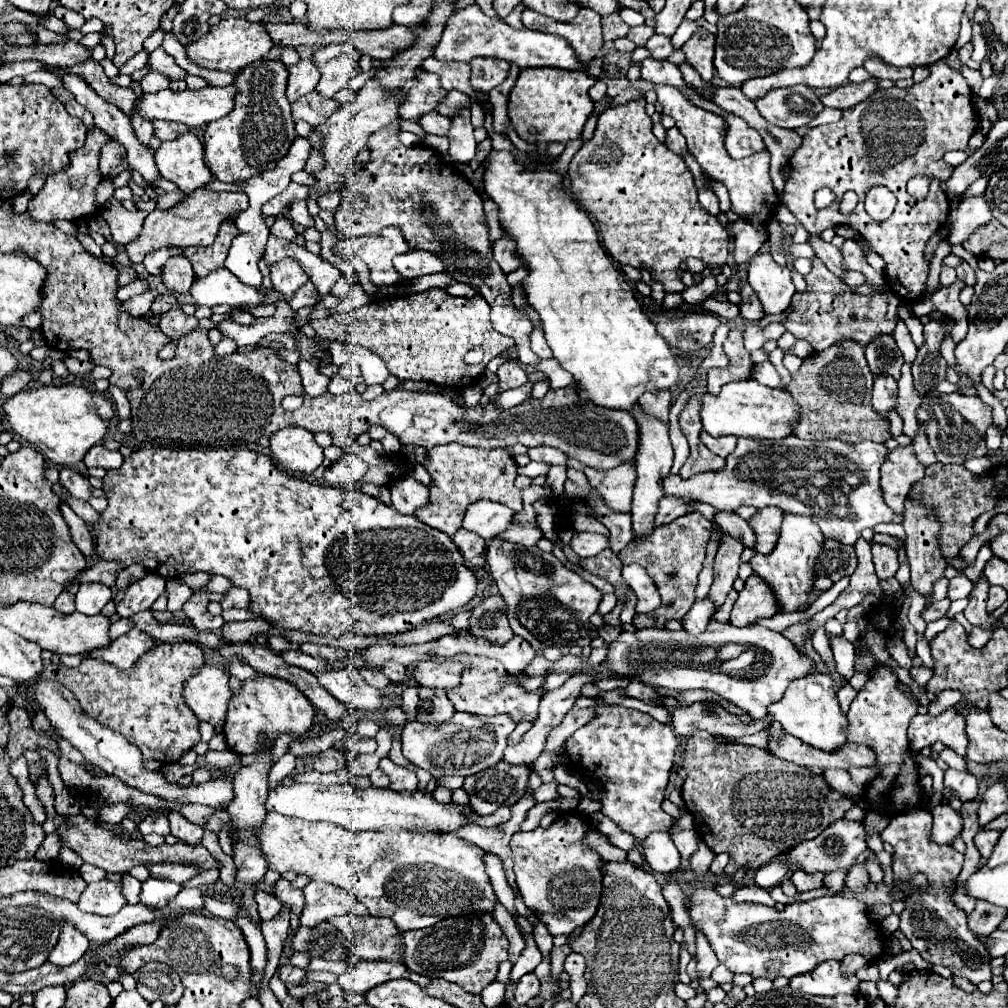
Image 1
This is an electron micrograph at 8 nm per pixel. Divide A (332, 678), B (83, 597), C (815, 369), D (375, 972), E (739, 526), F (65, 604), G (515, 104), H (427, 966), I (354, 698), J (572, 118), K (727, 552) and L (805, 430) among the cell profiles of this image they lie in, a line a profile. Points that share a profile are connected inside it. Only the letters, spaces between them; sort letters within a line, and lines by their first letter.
A I
B
C L
D
E
F
G J
H
K

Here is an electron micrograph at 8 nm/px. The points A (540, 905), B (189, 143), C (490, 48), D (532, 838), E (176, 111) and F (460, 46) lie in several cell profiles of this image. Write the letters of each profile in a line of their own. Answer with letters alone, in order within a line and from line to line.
A D
B
C F
E

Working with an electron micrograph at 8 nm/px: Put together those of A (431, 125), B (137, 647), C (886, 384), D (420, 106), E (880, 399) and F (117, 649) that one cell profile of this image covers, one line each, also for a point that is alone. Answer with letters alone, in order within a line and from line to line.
A
B F
C E
D

